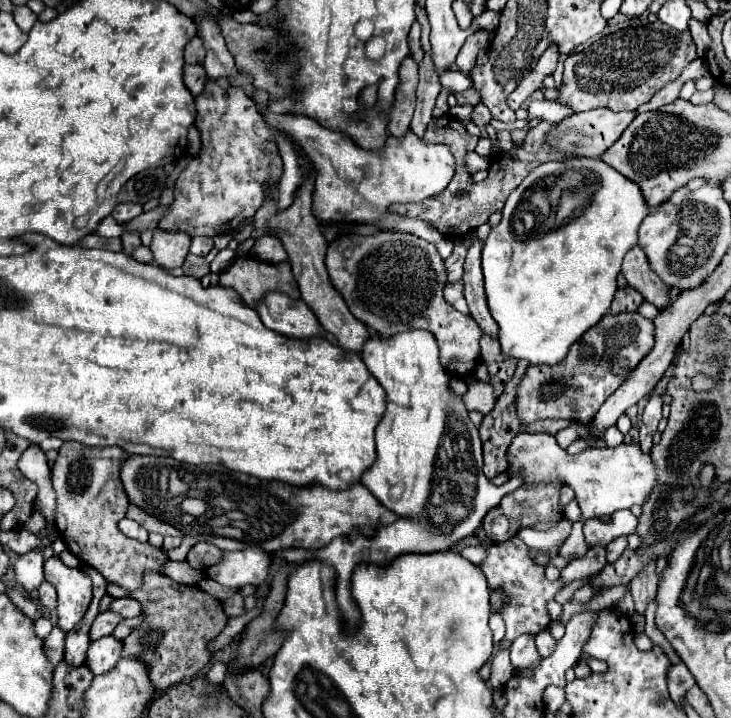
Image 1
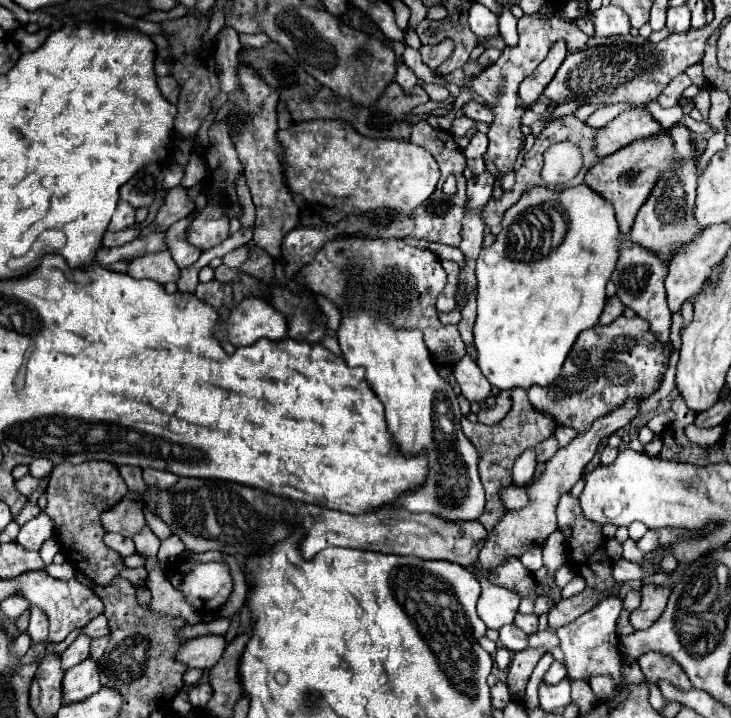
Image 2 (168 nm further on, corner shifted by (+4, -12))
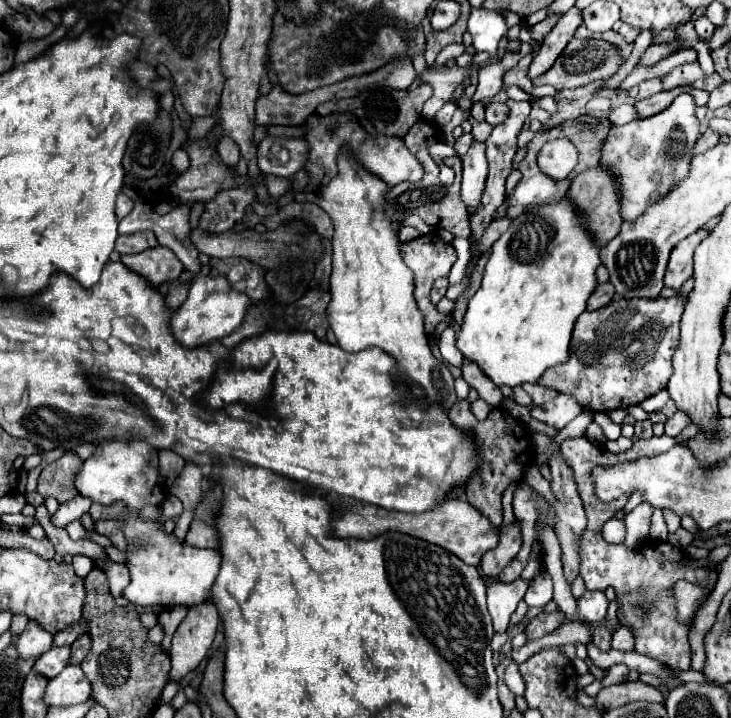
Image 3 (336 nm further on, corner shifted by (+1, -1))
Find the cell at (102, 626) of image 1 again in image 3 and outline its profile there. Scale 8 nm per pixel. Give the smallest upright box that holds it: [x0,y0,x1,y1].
[32,647,70,679]

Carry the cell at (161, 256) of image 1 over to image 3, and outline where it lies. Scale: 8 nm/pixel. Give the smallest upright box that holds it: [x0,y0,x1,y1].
[120,247,184,287]

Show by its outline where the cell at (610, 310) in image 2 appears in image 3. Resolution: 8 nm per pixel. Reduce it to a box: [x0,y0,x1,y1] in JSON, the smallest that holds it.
[586,283,614,311]

